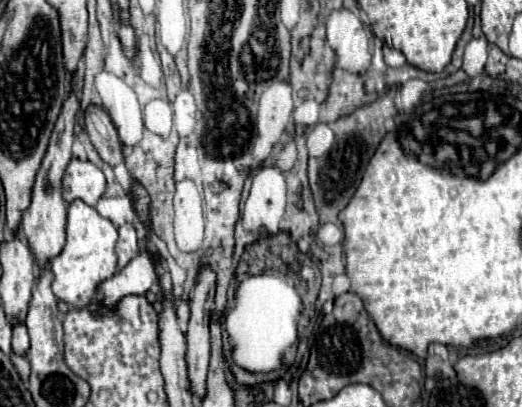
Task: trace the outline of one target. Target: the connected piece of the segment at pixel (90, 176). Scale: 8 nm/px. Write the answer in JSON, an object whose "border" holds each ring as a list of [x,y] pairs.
{"border":[[[71,159],[63,175],[63,199],[67,203],[81,199],[87,205],[95,205],[105,191],[105,175],[89,161]]]}

